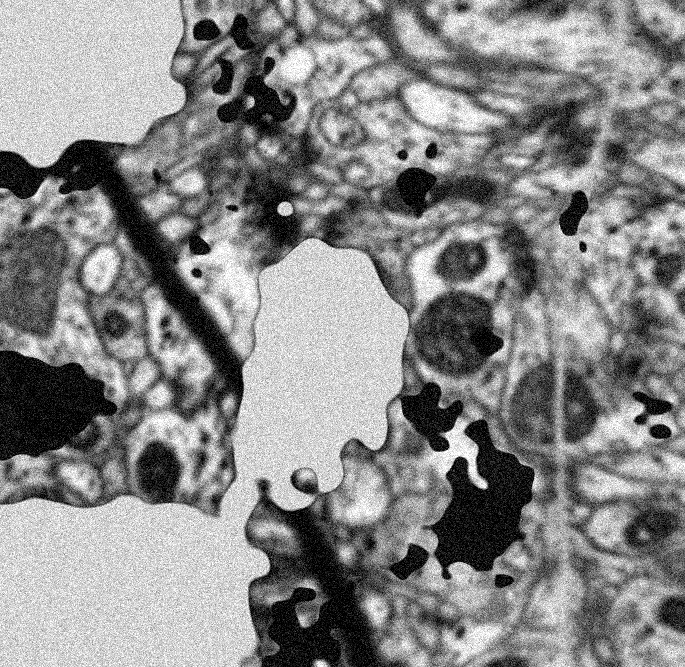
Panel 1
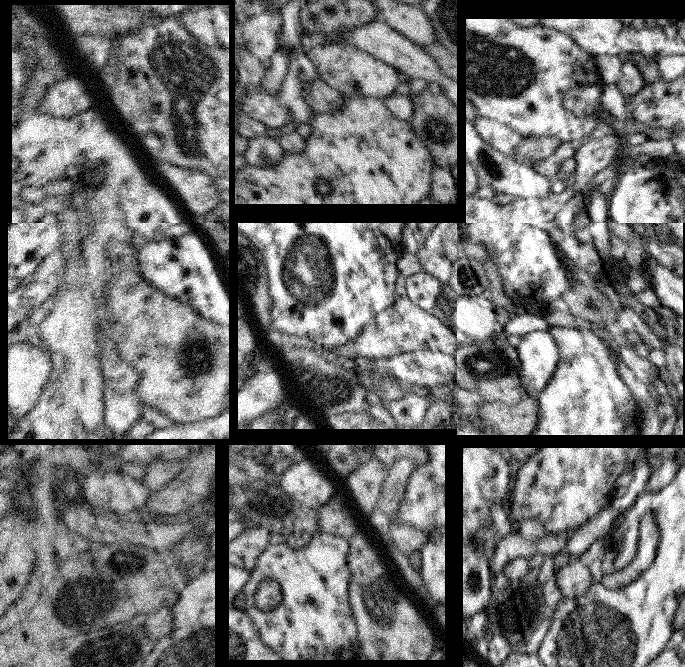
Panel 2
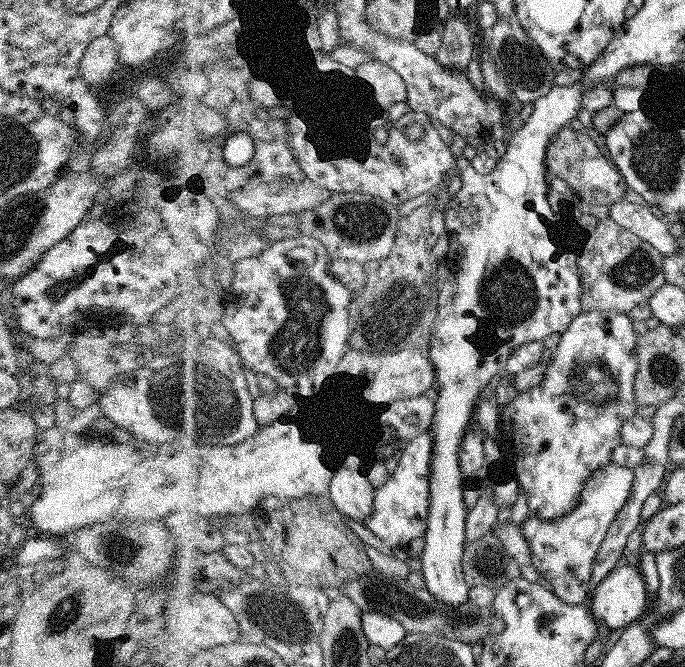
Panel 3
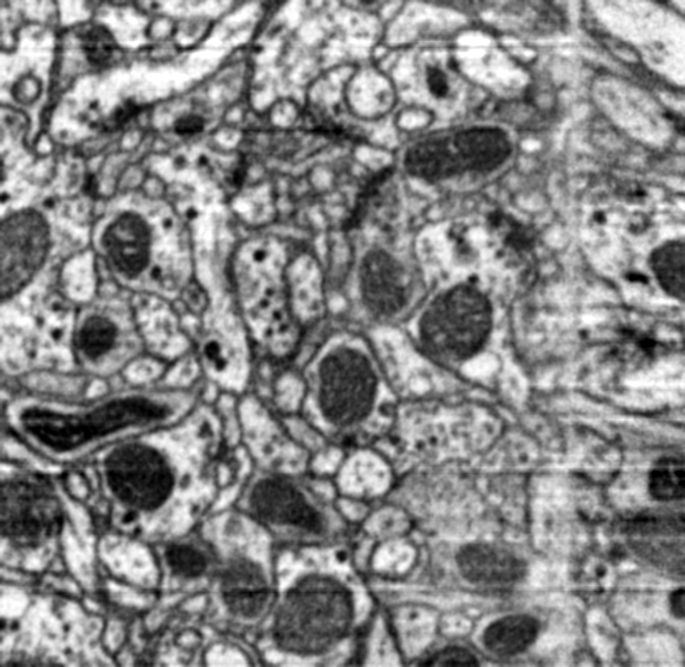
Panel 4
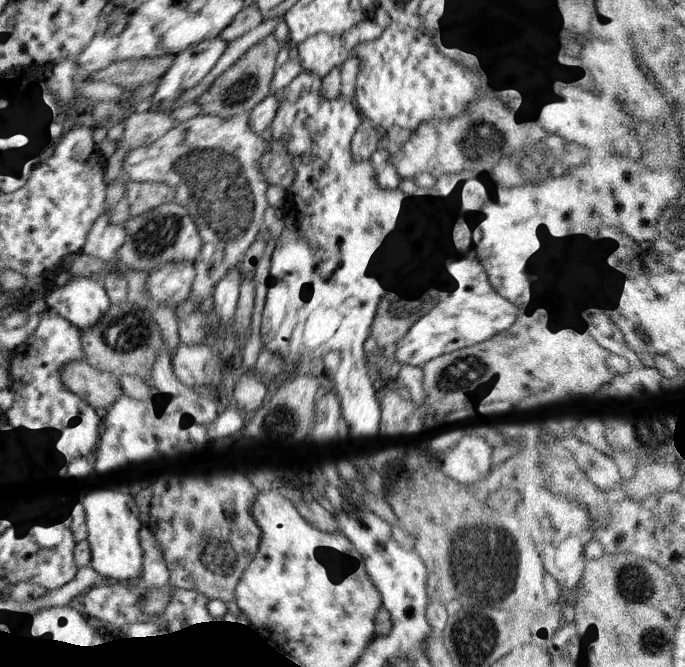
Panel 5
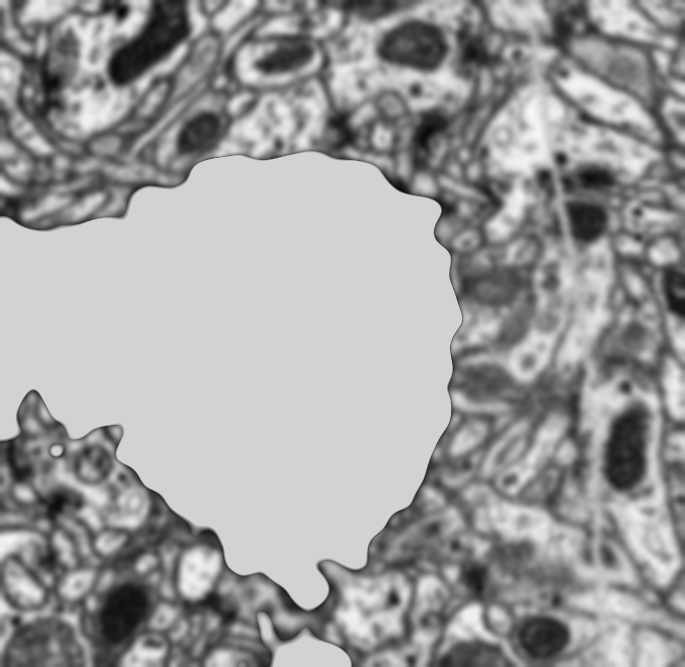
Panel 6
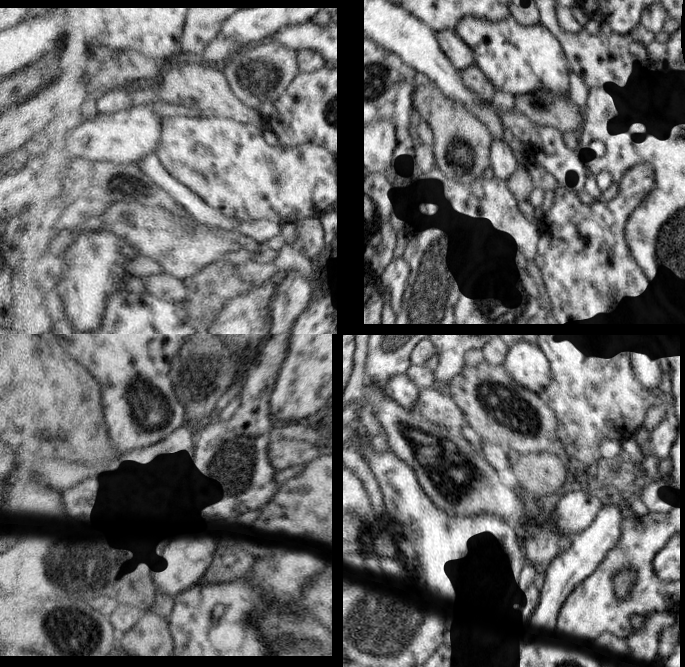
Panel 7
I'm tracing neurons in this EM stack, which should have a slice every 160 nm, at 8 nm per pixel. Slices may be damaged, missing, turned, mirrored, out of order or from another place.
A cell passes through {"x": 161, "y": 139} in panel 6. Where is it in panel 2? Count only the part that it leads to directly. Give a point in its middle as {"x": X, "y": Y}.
{"x": 440, "y": 128}

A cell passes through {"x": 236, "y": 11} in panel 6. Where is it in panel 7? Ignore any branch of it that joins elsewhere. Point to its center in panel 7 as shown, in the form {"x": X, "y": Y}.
{"x": 460, "y": 56}

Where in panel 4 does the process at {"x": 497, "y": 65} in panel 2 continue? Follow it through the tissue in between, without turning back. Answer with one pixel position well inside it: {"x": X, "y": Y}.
{"x": 129, "y": 28}

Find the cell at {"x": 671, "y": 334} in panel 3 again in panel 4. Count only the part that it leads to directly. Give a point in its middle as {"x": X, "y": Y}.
{"x": 107, "y": 338}

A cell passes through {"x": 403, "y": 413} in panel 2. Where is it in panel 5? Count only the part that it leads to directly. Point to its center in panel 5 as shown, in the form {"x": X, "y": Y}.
{"x": 198, "y": 406}

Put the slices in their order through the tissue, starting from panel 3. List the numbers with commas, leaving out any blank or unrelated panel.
3, 1, 4, 7, 5, 2, 6

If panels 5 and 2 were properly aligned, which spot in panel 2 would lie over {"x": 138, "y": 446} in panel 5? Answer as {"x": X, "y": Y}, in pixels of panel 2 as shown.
{"x": 486, "y": 474}

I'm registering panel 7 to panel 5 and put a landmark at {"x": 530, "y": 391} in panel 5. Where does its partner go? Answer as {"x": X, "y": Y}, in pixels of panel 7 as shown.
{"x": 49, "y": 444}

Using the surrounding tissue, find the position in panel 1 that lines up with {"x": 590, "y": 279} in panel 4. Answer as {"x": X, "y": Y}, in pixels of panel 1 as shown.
{"x": 584, "y": 294}

